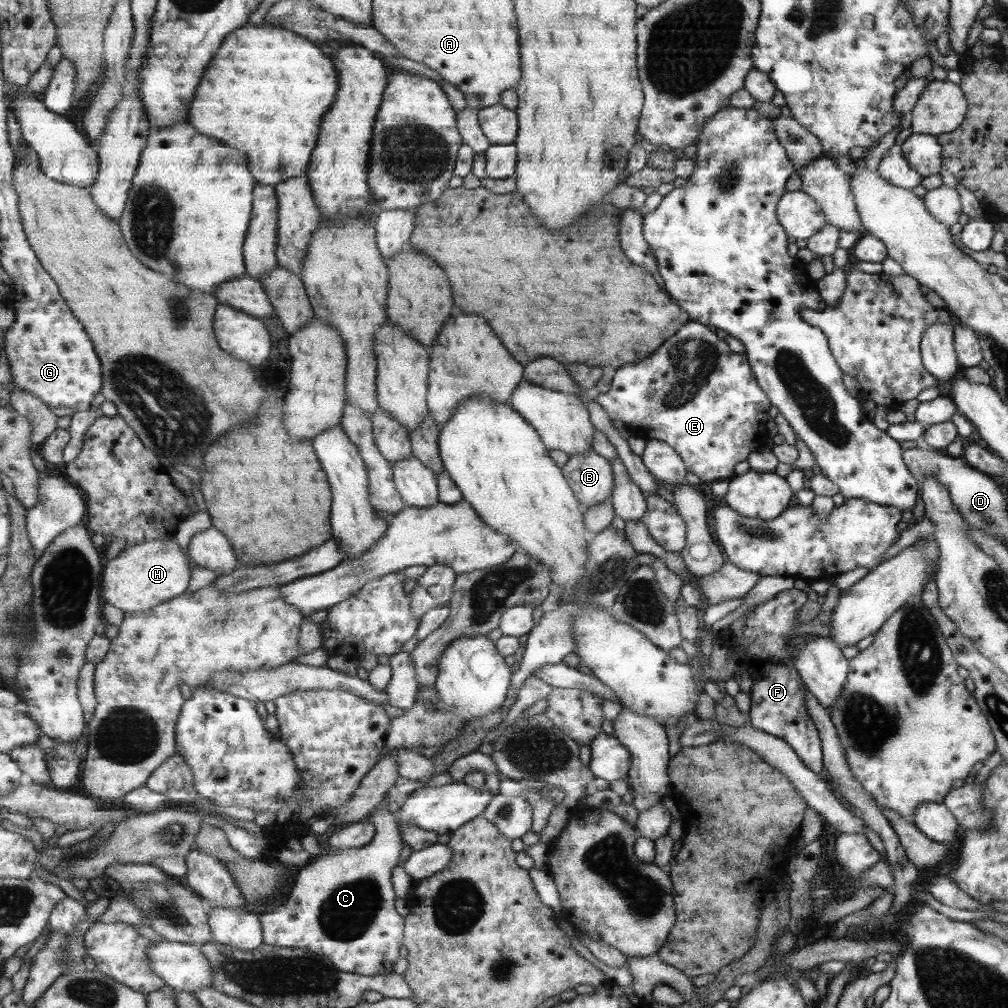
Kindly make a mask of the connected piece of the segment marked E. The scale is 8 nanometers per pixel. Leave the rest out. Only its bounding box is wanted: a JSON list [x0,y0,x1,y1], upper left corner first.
[594,321,771,482]

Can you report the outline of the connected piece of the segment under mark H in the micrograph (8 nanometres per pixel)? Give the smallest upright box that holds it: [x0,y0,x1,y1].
[102,537,191,613]

